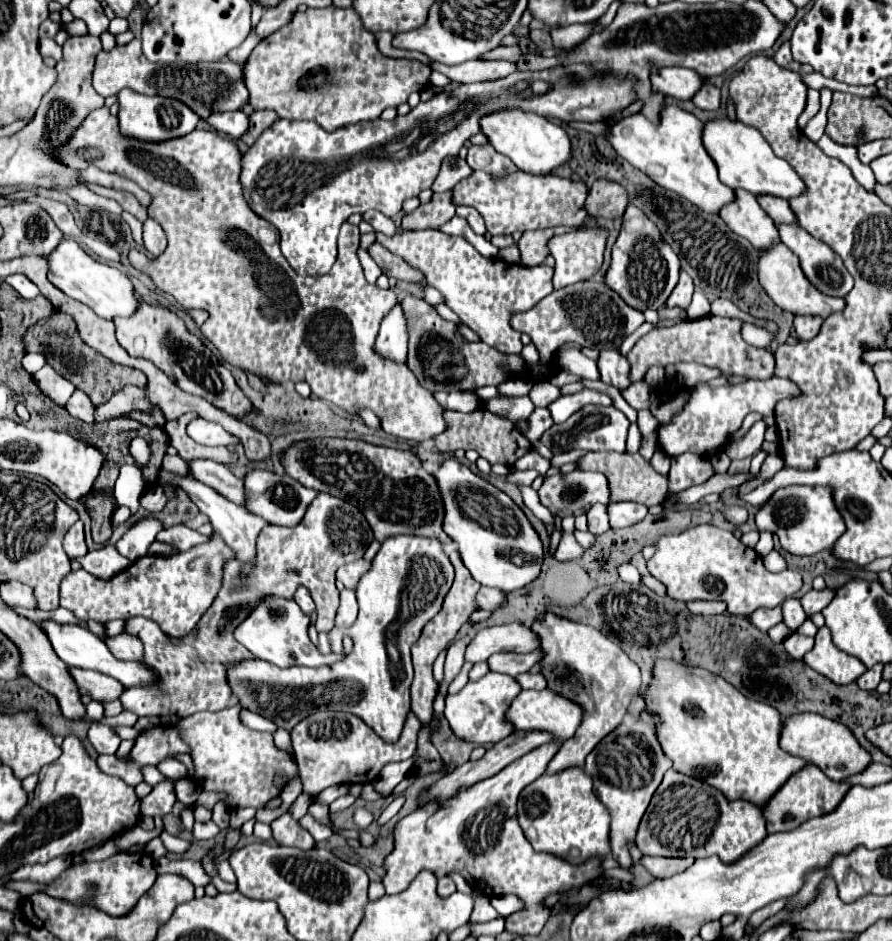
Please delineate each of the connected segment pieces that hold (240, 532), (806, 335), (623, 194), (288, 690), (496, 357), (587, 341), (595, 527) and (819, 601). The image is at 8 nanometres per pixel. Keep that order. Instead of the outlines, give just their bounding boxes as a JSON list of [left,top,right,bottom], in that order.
[[159,471,271,577],[795,317,821,341],[587,179,629,219],[227,537,455,743],[401,295,547,391],[513,281,645,359],[587,505,609,535],[801,587,833,615]]

